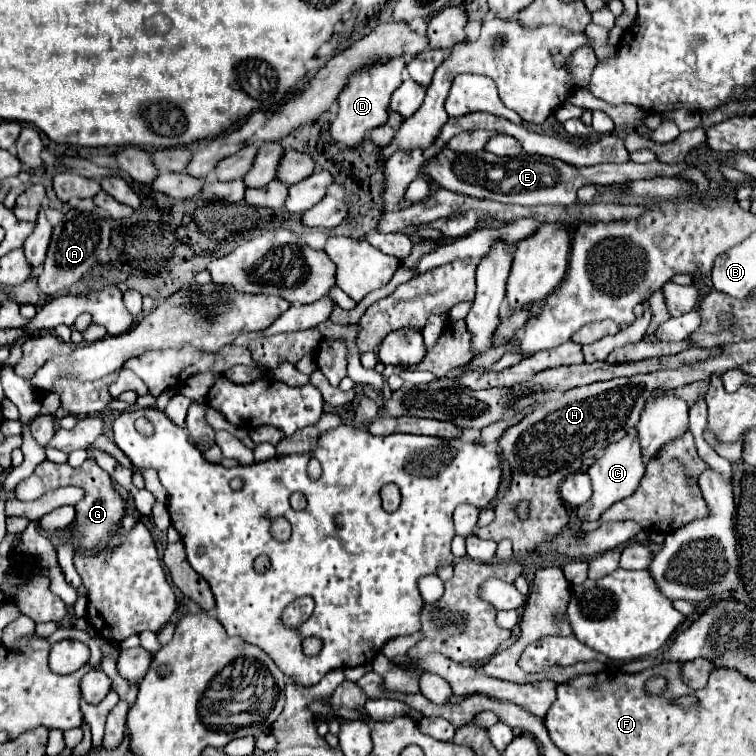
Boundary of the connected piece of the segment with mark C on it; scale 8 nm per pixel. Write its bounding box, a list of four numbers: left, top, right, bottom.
[576,430,644,520]

